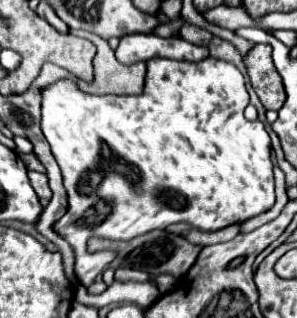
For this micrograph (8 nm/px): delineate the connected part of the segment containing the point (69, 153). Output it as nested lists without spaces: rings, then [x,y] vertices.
[[[212,56],[200,62],[150,60],[144,92],[140,95],[87,94],[71,79],[58,80],[42,90],[42,132],[60,166],[68,196],[66,214],[54,222],[54,230],[76,254],[80,284],[90,286],[98,272],[104,272],[116,256],[114,252],[90,254],[86,248],[90,238],[132,240],[176,222],[190,224],[202,232],[214,232],[274,206],[270,136],[260,120],[248,122],[244,118],[248,102],[250,96],[242,72],[234,64]]]

